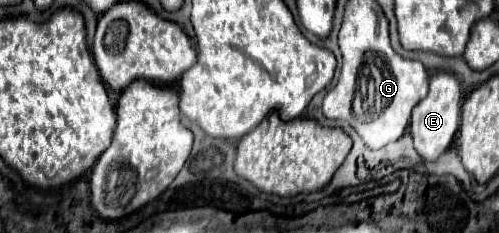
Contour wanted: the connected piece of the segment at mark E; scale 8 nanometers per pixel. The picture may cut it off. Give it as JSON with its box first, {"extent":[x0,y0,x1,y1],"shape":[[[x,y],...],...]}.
{"extent":[410,71,462,161],"shape":[[[444,71],[434,73],[430,77],[428,97],[416,105],[410,119],[410,133],[414,137],[414,147],[426,161],[436,161],[444,151],[448,151],[460,127],[460,113],[462,113],[462,91],[458,79]]]}

